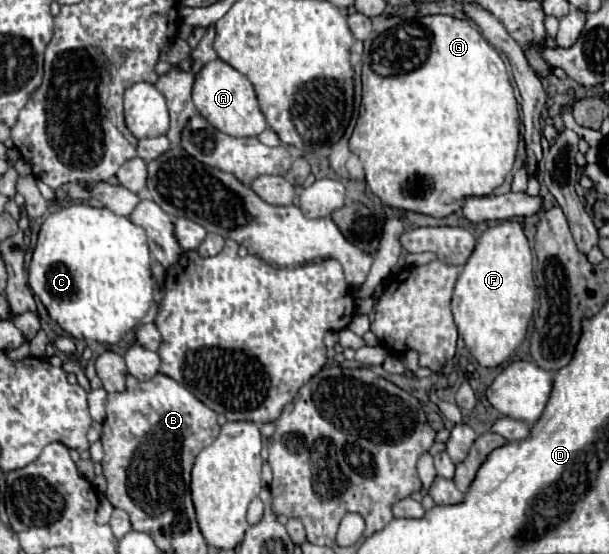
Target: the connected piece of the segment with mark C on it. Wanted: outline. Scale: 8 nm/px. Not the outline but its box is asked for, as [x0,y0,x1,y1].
[29,203,153,345]

